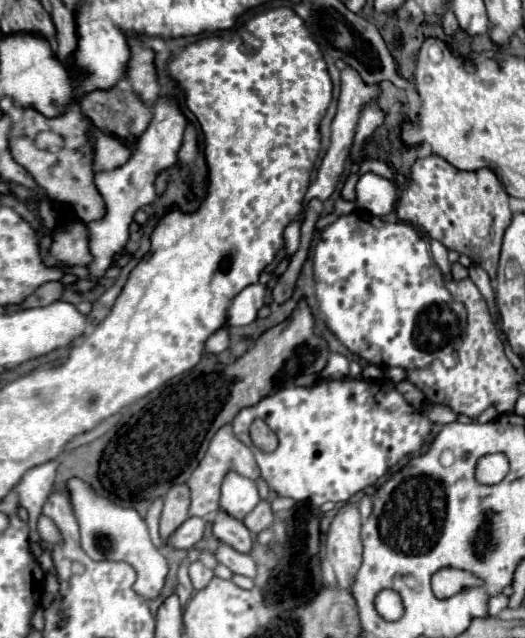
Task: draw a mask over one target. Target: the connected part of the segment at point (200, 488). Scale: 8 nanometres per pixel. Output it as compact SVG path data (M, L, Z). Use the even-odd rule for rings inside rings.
M224 425L216 435L214 441L210 441L210 447L206 451L206 457L200 461L198 469L194 469L188 485L192 491L192 503L190 503L190 515L198 515L198 517L206 517L214 511L218 511L220 507L220 485L226 477L226 473L236 471L242 477L248 477L252 481L256 481L260 477L260 469L254 461L252 451L242 445L242 441L236 439L236 435L232 433L232 425Z

